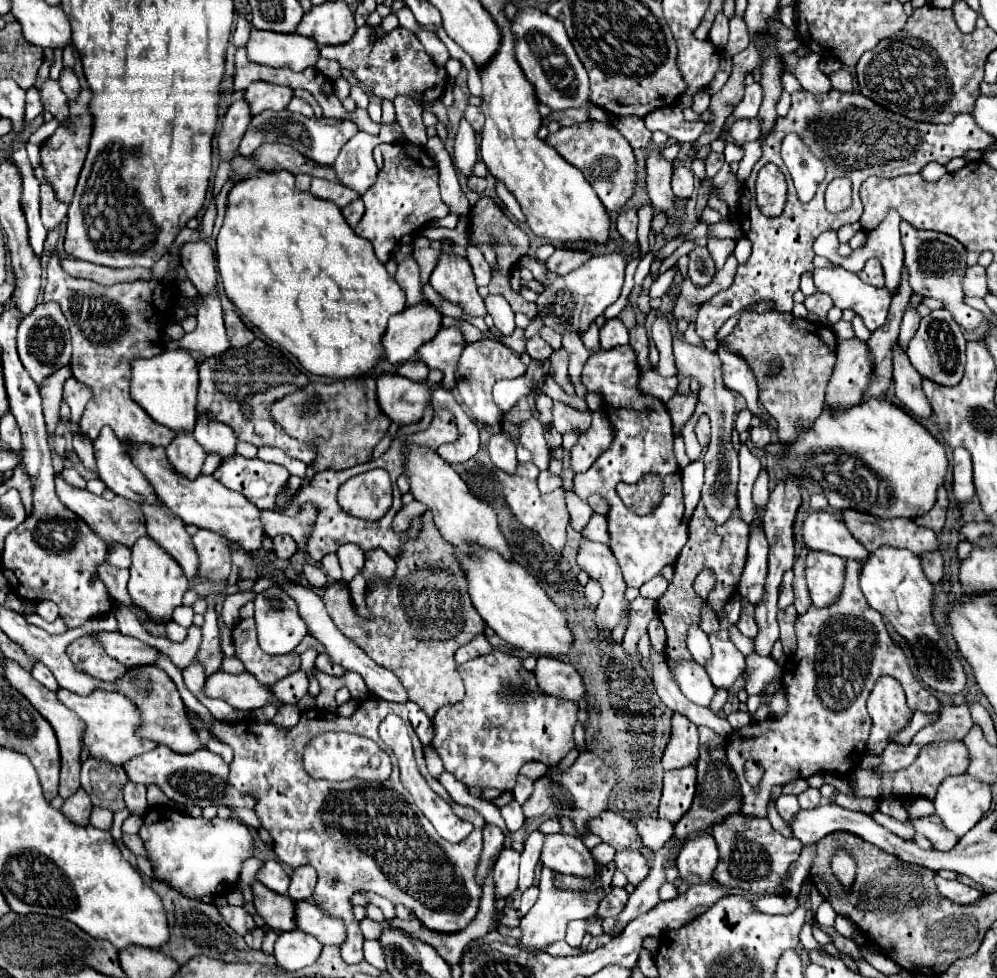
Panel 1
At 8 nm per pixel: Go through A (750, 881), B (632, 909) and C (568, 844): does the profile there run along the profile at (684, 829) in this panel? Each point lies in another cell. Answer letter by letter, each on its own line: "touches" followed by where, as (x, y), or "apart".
A: touches (724, 818)
B: touches (673, 845)
C: apart

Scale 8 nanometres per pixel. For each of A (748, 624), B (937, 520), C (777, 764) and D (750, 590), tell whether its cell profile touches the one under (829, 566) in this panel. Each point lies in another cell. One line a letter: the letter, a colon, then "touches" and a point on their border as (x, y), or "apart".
A: apart
B: apart
C: touches (841, 590)
D: apart

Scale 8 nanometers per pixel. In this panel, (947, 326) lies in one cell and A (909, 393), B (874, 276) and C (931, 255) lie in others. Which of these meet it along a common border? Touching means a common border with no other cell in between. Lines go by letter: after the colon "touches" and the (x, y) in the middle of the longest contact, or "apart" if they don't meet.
A: touches (913, 366)
B: apart
C: touches (953, 317)

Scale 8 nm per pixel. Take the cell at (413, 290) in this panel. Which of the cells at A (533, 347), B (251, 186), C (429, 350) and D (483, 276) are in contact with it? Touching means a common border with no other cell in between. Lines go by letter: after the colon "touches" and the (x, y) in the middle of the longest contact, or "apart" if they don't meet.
A: apart
B: touches (402, 290)
C: apart
D: apart

